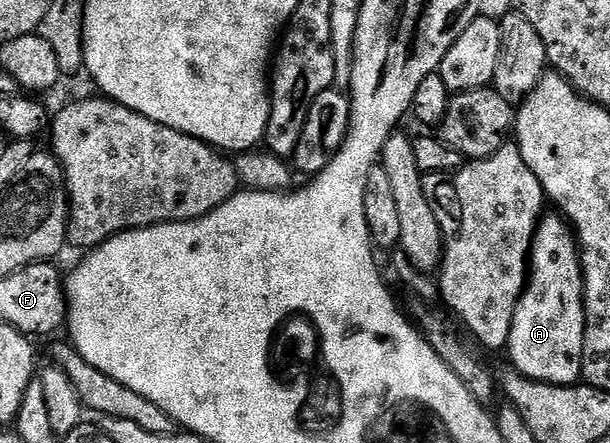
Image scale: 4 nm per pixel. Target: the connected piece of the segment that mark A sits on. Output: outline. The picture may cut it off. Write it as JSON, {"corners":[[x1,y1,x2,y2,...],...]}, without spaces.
{"corners":[[544,215,531,243,531,258,527,284,513,314,513,326,509,330,506,355,511,355,510,367,525,378,550,384,577,384,583,375,585,354,585,330,587,315,583,309,583,267,579,261,577,237,562,215]]}

